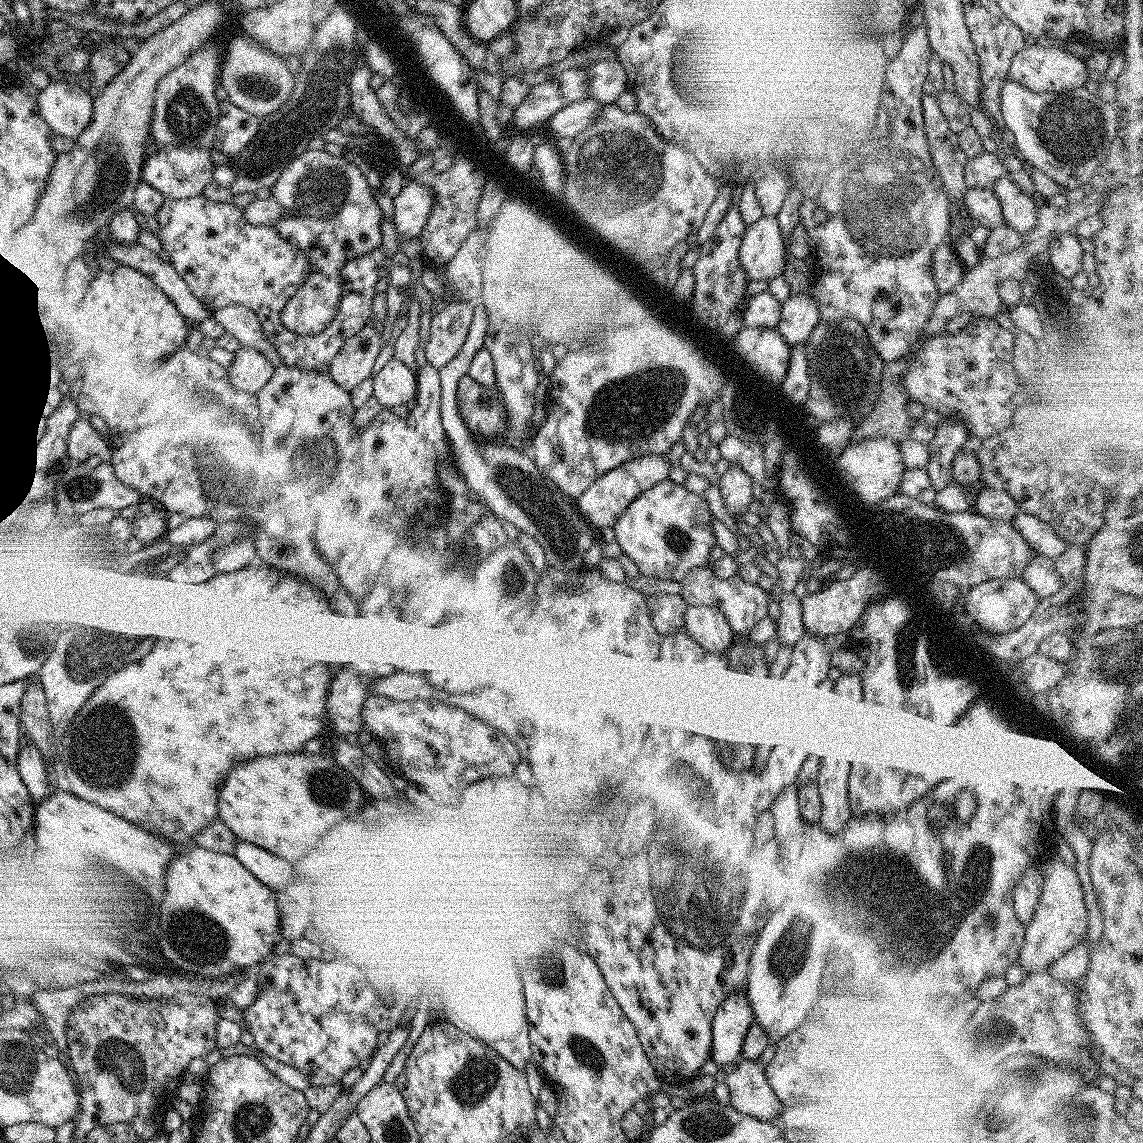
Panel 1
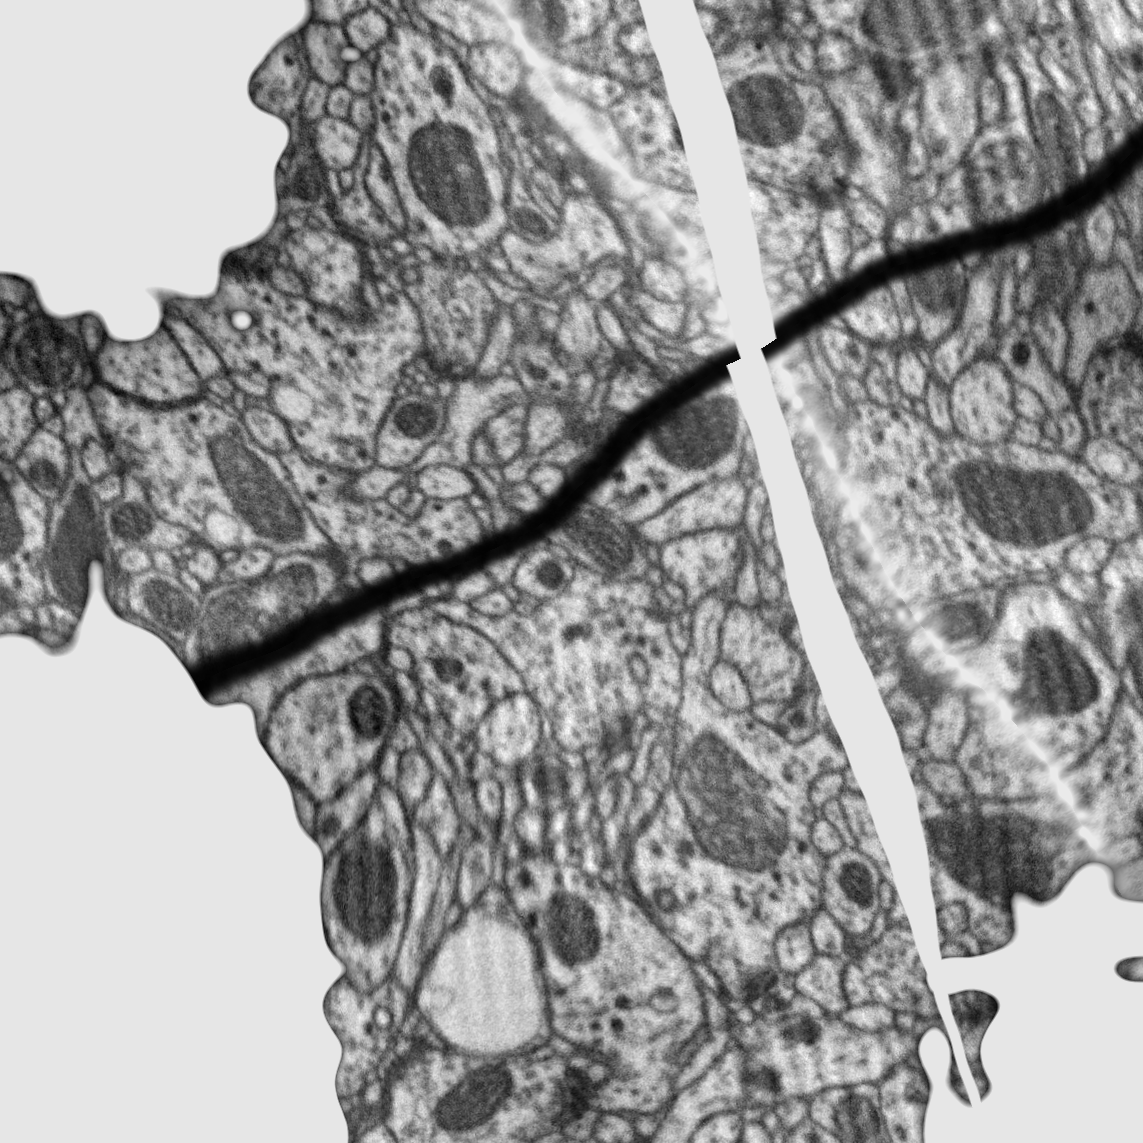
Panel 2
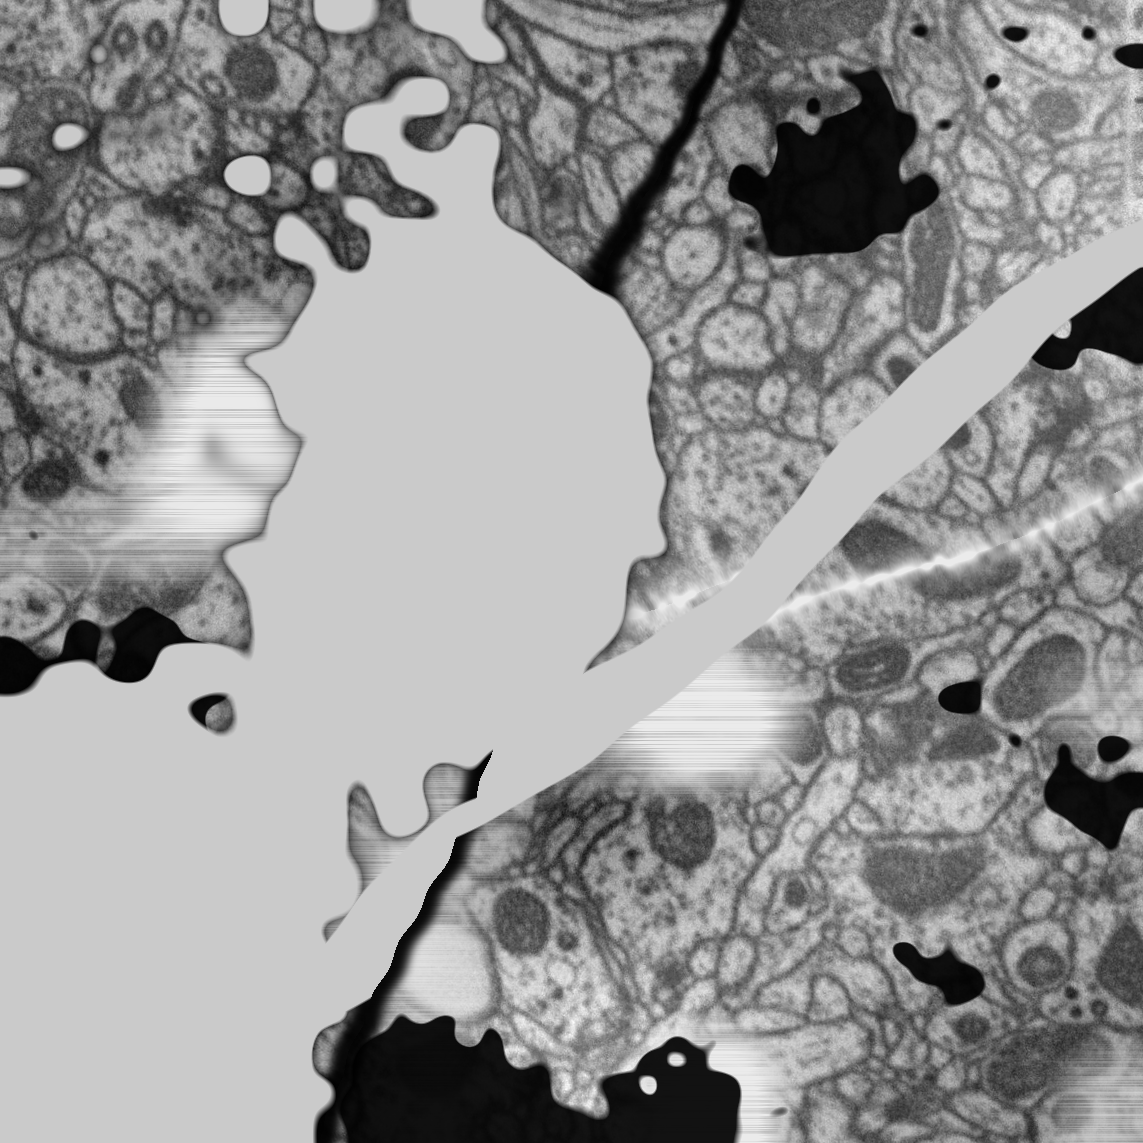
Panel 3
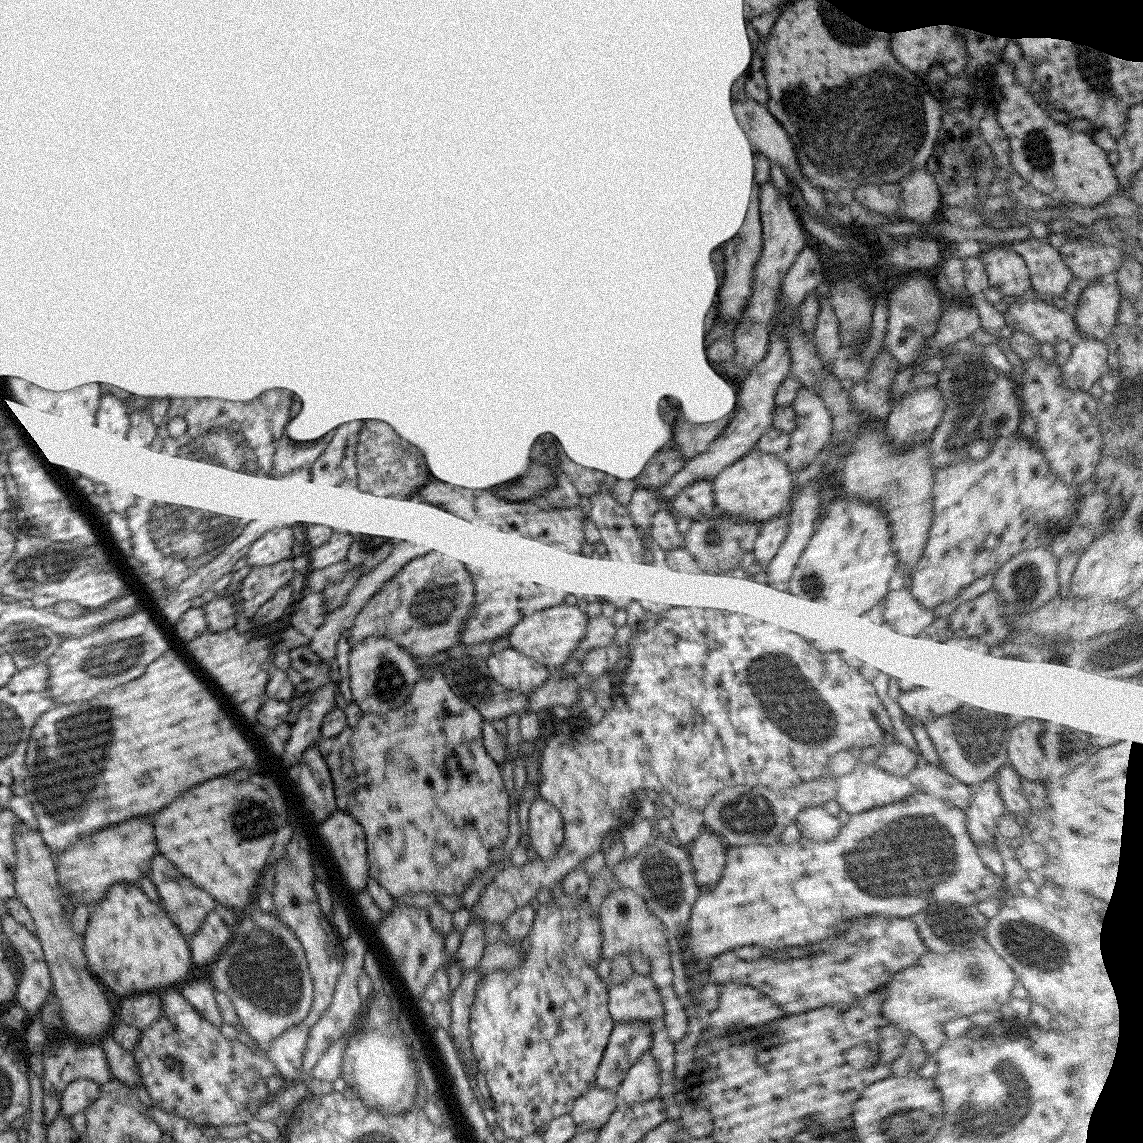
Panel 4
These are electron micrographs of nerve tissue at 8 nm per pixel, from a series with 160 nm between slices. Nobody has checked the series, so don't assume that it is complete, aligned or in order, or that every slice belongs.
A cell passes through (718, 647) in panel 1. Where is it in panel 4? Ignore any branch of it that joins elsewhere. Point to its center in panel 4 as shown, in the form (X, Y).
(547, 828)

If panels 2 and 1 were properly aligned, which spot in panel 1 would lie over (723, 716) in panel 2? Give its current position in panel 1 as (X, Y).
(683, 749)

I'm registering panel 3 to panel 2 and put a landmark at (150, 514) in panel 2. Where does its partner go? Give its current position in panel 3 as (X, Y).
(62, 481)

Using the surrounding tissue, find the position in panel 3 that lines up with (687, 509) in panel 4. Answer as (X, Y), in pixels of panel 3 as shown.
(676, 360)

